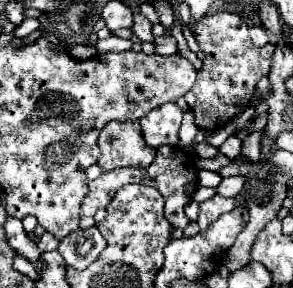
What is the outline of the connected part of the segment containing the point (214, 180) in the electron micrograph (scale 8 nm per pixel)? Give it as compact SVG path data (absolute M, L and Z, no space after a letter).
M198 170L198 184L203 187L216 188L222 181L222 177L216 173L208 170Z

